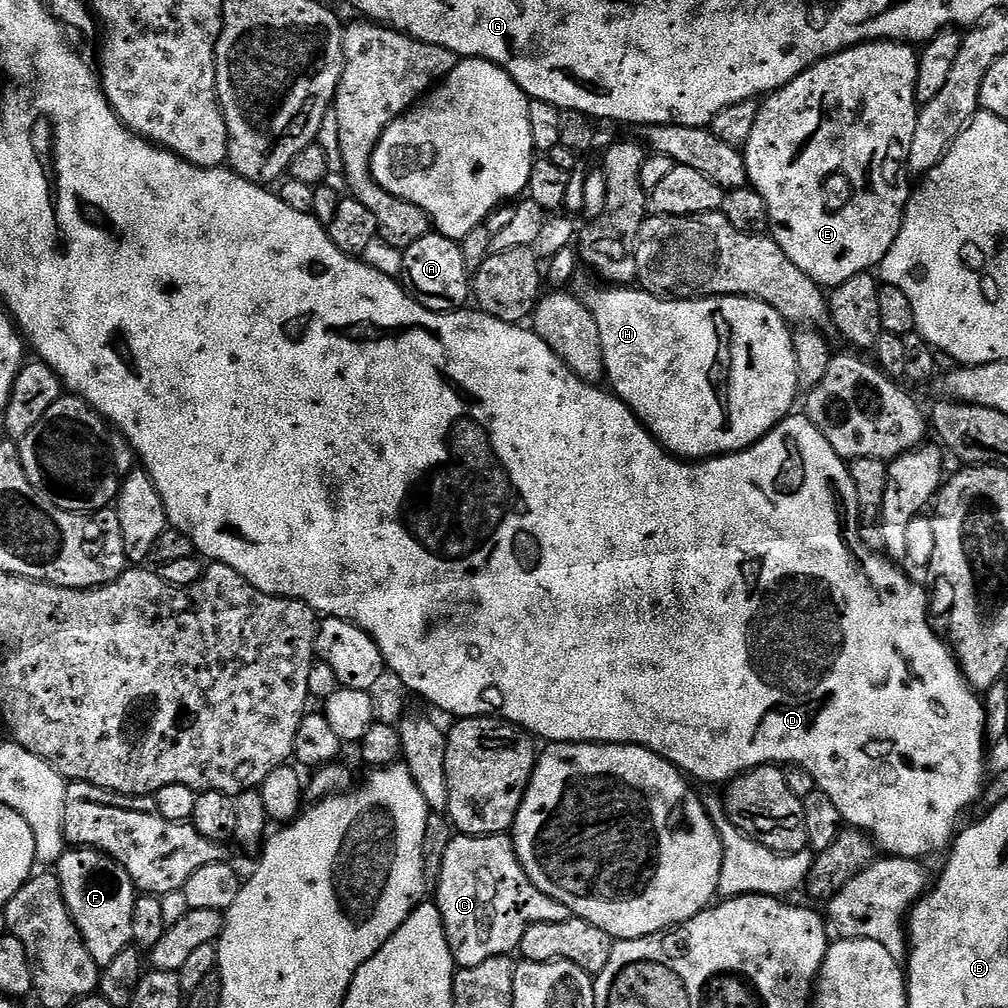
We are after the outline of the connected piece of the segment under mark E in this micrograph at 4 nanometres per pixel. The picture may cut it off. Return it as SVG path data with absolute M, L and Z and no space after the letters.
M877 40L860 44L856 48L848 48L833 56L819 60L811 68L806 69L798 78L794 78L785 88L779 88L771 93L760 104L758 114L754 118L754 131L750 134L748 143L742 151L748 179L751 187L766 202L768 211L768 227L770 235L778 246L782 246L782 254L813 280L815 284L831 290L842 282L854 278L863 272L872 272L886 258L890 246L894 246L894 238L898 238L898 230L904 221L904 210L908 206L910 173L908 171L908 155L910 142L914 142L914 126L916 125L916 83L918 82L918 62L920 57L917 49L911 44L902 44L895 40Z

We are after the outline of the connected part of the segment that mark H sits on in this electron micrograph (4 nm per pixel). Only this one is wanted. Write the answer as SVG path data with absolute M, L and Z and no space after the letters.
M577 275L574 294L598 322L607 383L612 383L614 395L644 421L644 427L665 452L689 462L741 452L754 446L793 411L798 374L792 332L788 321L766 302L749 296L665 300L636 286L601 286L592 280Z

